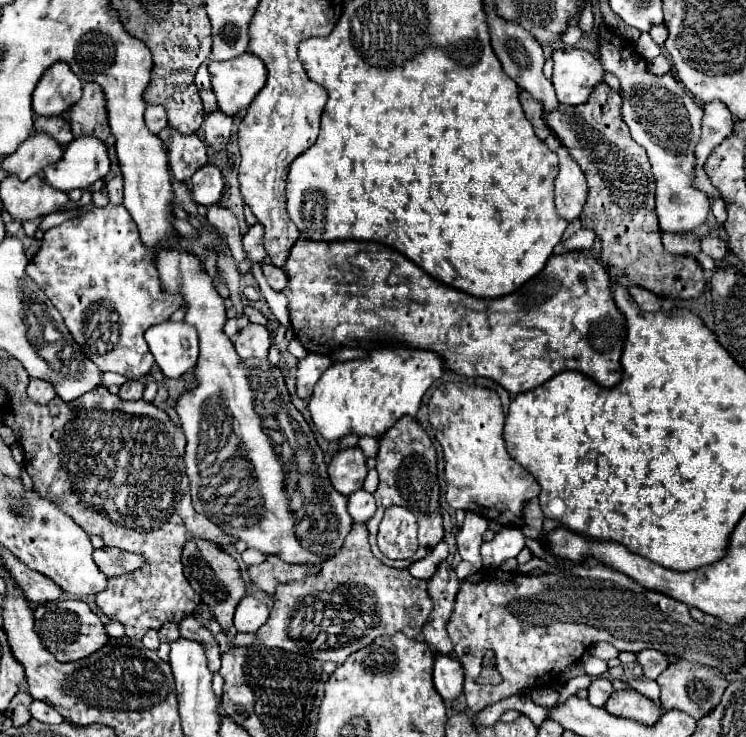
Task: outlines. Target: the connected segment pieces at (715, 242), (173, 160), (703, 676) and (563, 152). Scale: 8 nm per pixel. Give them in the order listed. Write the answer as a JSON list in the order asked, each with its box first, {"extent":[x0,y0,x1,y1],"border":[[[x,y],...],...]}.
[{"extent":[701,236,727,260],"border":[[[703,236],[701,238],[701,250],[703,250],[703,254],[711,256],[713,260],[725,260],[727,258],[727,244],[721,238]]]},{"extent":[159,126,207,182],"border":[[[167,126],[159,134],[159,138],[169,148],[169,164],[171,164],[171,172],[177,180],[187,182],[195,170],[199,170],[201,166],[207,164],[207,148],[199,140],[197,134],[183,136]]]},{"extent":[657,660,729,720],"border":[[[679,660],[679,662],[667,666],[667,670],[657,678],[657,684],[661,688],[661,706],[665,710],[673,710],[673,708],[683,710],[689,716],[693,716],[695,720],[699,720],[719,704],[729,682],[721,672],[717,672],[713,668],[699,666],[699,664],[687,662],[687,660]]]},{"extent":[555,146,587,222],"border":[[[565,146],[557,148],[557,156],[559,172],[555,178],[555,206],[563,220],[573,222],[581,216],[583,206],[587,204],[587,182],[579,164],[571,158]]]}]

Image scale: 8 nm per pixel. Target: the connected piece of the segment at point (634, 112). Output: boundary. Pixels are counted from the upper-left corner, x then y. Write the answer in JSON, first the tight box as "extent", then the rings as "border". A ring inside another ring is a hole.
{"extent":[599,32,711,234],"border":[[[607,32],[603,36],[601,44],[603,46],[599,46],[599,54],[601,54],[603,68],[621,80],[623,120],[629,126],[633,140],[647,150],[647,156],[651,162],[651,170],[653,170],[653,176],[657,182],[655,194],[657,194],[657,218],[659,218],[661,230],[671,232],[671,234],[679,234],[679,232],[691,232],[691,230],[699,228],[707,220],[707,214],[711,210],[711,202],[709,202],[707,194],[693,186],[693,180],[695,180],[695,146],[697,146],[699,136],[701,136],[703,108],[685,92],[685,88],[675,80],[675,76],[671,72],[663,74],[663,76],[653,76],[647,70],[647,62],[635,52],[635,46],[631,42],[627,42],[623,36]]]}

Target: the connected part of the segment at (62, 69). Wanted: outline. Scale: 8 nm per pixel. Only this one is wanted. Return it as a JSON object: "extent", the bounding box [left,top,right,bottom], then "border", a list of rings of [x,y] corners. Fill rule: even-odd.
{"extent":[33,62,81,116],"border":[[[65,62],[53,64],[37,82],[33,110],[39,116],[59,116],[81,98],[81,80]]]}

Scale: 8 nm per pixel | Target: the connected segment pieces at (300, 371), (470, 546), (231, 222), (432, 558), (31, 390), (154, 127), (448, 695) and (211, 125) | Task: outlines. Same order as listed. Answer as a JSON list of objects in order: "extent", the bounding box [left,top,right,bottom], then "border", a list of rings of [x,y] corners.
[{"extent":[297,354,331,400],"border":[[[309,354],[307,358],[297,362],[297,396],[301,400],[309,400],[313,394],[313,388],[317,384],[317,380],[321,378],[321,374],[331,366],[329,356],[323,354]]]},{"extent":[457,514,487,566],"border":[[[467,514],[463,526],[457,532],[457,548],[463,560],[471,562],[473,566],[481,566],[481,554],[479,554],[479,546],[481,546],[481,536],[487,530],[487,518],[479,518],[479,514]]]},{"extent":[207,204,246,263],"border":[[[215,204],[215,206],[209,206],[207,220],[215,230],[219,230],[227,238],[235,263],[237,263],[237,258],[245,259],[246,252],[242,245],[242,236],[239,232],[237,218],[227,208],[221,208],[221,206]]]},{"extent":[409,540,447,580],"border":[[[441,540],[427,558],[417,560],[417,562],[413,562],[413,564],[409,566],[409,574],[415,576],[415,578],[421,578],[421,580],[429,580],[431,574],[435,572],[435,568],[437,568],[437,564],[439,564],[441,560],[445,560],[445,558],[447,558],[447,542]]]},{"extent":[27,378,55,404],"border":[[[31,378],[29,388],[27,388],[27,396],[33,404],[47,404],[47,402],[51,402],[51,398],[55,398],[55,388],[49,382]]]},{"extent":[145,104,167,134],"border":[[[149,104],[145,110],[145,124],[151,132],[159,134],[167,126],[167,112],[161,104]]]},{"extent":[433,654,463,702],"border":[[[437,654],[433,668],[433,682],[443,700],[451,702],[463,694],[463,666],[457,658]]]},{"extent":[203,110,233,152],"border":[[[221,110],[209,114],[203,122],[203,130],[205,130],[205,142],[213,152],[221,152],[225,150],[229,138],[231,138],[231,126],[233,120],[231,116],[223,114]]]}]

